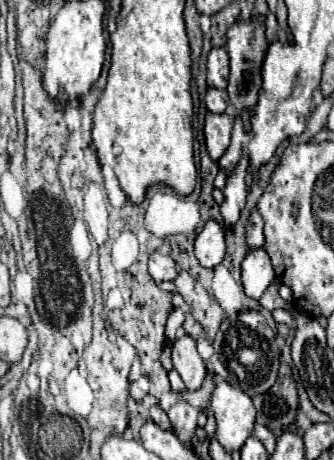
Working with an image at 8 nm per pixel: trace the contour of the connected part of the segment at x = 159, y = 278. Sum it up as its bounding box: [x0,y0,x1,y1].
[148,252,178,282]

